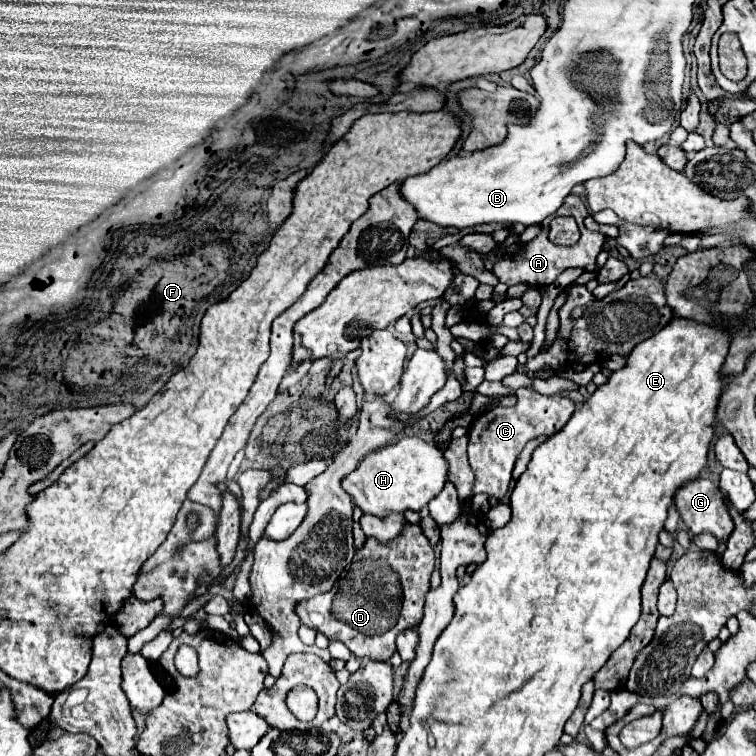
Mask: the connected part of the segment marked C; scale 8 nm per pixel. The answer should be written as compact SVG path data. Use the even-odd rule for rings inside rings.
M519 388L515 396L517 404L513 408L497 406L493 410L481 412L467 430L469 464L475 472L475 486L473 486L475 494L485 492L489 496L495 496L497 500L503 500L511 484L511 472L515 460L523 450L523 446L537 436L553 436L555 432L559 432L575 410L575 404L569 398L563 398L561 394L541 396L537 392L529 392L527 388Z

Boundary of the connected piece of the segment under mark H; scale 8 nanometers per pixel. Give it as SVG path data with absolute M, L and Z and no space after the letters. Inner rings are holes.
M405 436L395 444L367 454L359 466L347 474L347 478L343 478L341 486L347 490L347 494L351 494L353 506L357 506L363 514L385 518L393 512L419 512L443 490L445 474L447 462L435 444Z

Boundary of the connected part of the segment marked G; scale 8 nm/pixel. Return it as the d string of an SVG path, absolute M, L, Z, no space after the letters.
M697 478L685 484L675 494L675 506L693 534L709 532L725 544L735 528L723 492L709 478Z

